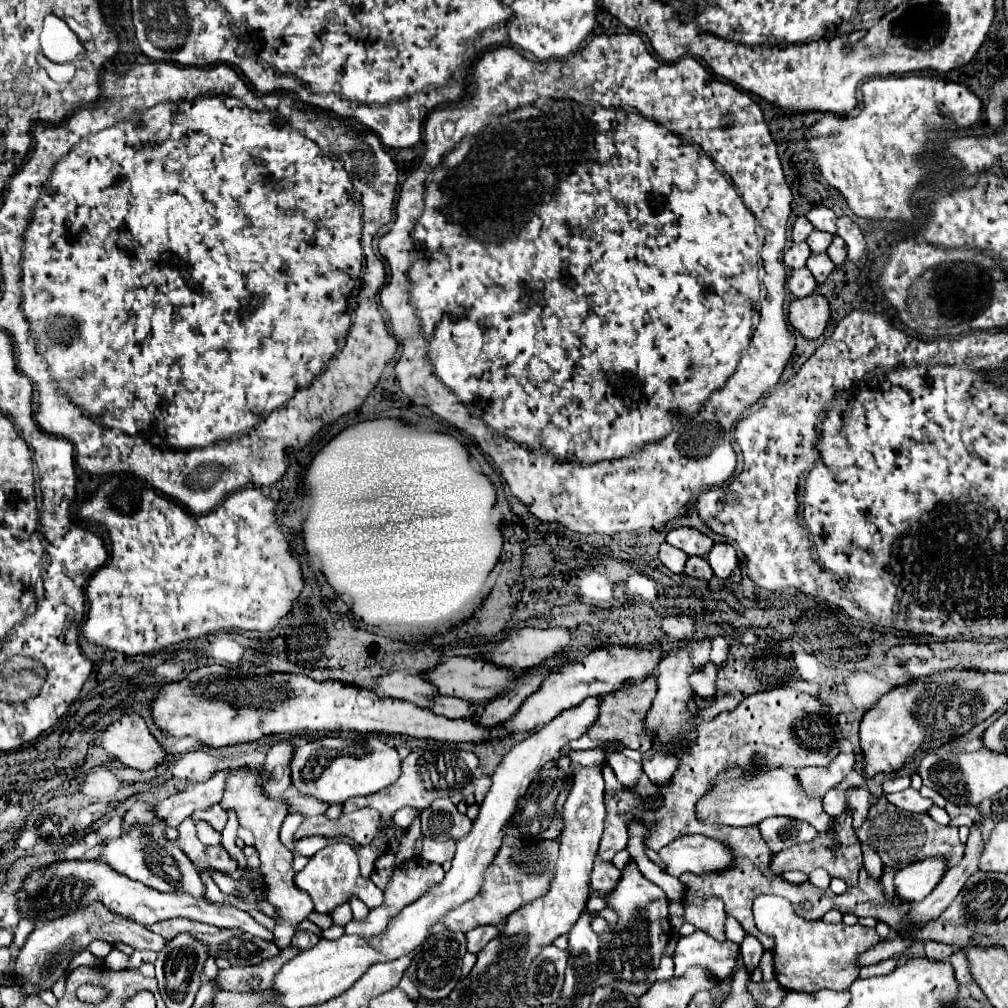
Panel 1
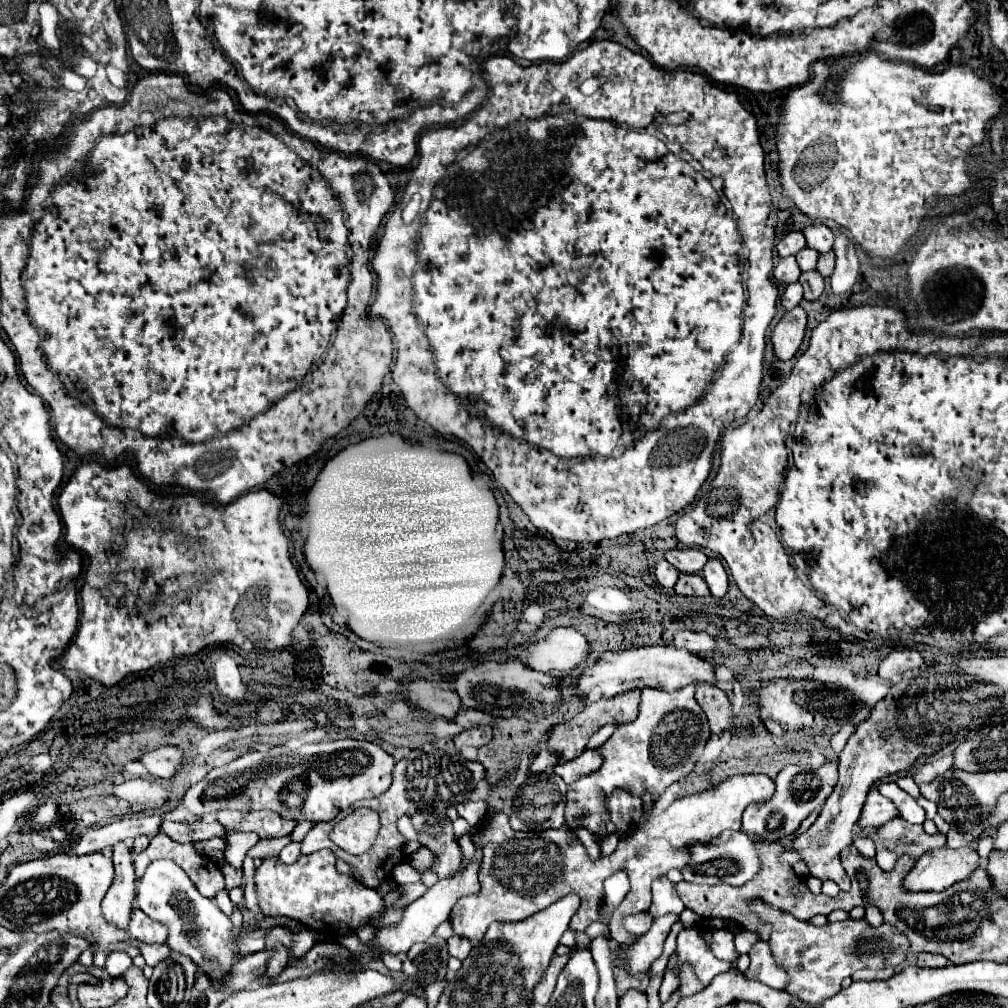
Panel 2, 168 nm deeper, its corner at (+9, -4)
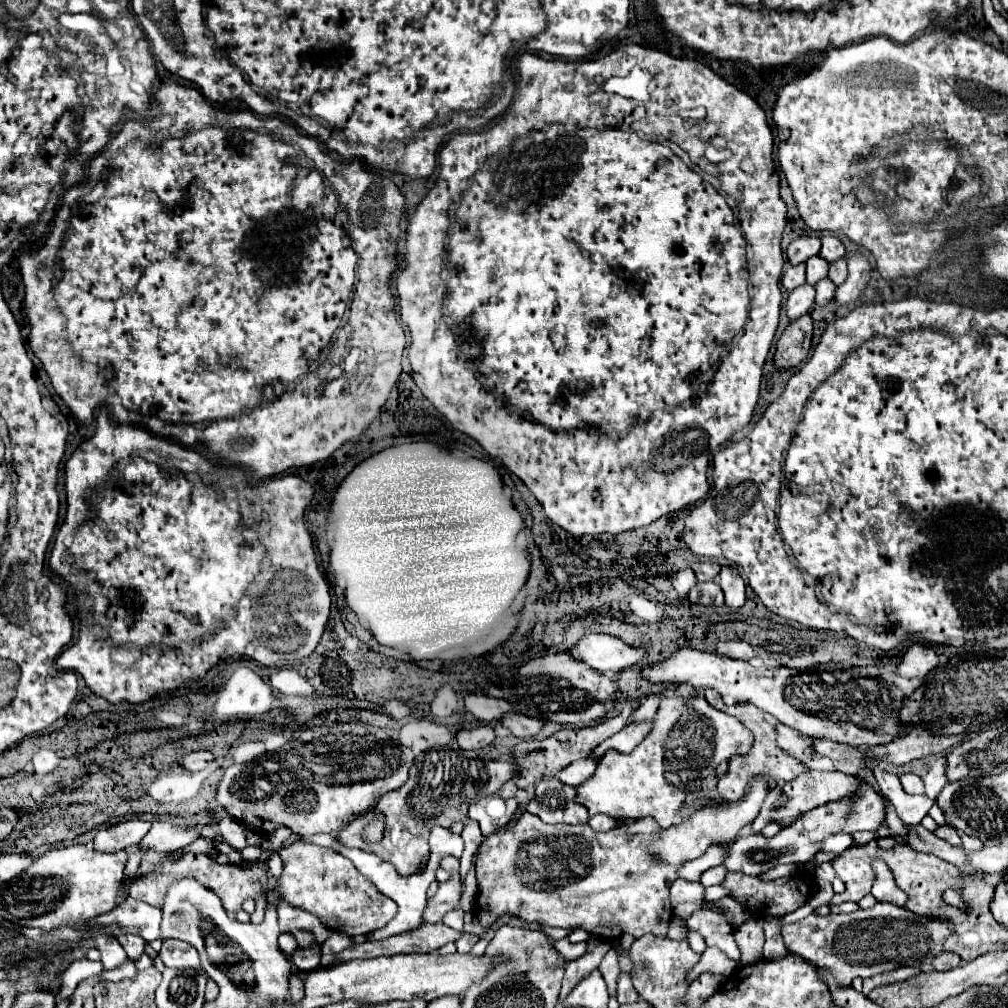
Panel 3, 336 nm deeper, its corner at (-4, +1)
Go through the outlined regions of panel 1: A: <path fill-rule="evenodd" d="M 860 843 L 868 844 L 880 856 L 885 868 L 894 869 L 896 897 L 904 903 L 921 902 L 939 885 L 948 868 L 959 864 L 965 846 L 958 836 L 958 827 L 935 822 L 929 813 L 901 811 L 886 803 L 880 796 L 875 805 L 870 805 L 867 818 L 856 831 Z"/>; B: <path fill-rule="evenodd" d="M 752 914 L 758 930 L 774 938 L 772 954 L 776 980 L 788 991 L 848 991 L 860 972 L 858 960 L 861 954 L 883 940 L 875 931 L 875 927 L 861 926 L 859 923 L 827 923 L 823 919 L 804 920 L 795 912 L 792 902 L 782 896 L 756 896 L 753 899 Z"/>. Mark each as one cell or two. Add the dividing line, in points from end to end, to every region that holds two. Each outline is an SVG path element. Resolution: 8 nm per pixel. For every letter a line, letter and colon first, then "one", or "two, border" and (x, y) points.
A: two, border (947, 868), (945, 866), (945, 859), (940, 854), (931, 854), (896, 871)
B: one

